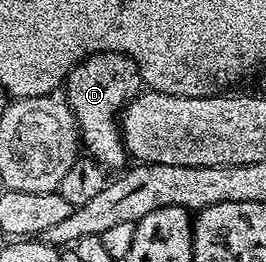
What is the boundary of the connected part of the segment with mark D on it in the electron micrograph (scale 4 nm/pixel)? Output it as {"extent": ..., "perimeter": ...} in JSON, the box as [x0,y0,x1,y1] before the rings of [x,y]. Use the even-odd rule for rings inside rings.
{"extent":[64,52,143,172],"perimeter":[[[120,52],[91,54],[66,77],[64,101],[78,122],[81,145],[85,153],[106,167],[107,171],[118,172],[127,165],[128,155],[126,145],[122,143],[120,115],[128,103],[138,97],[143,86],[134,61]]]}

